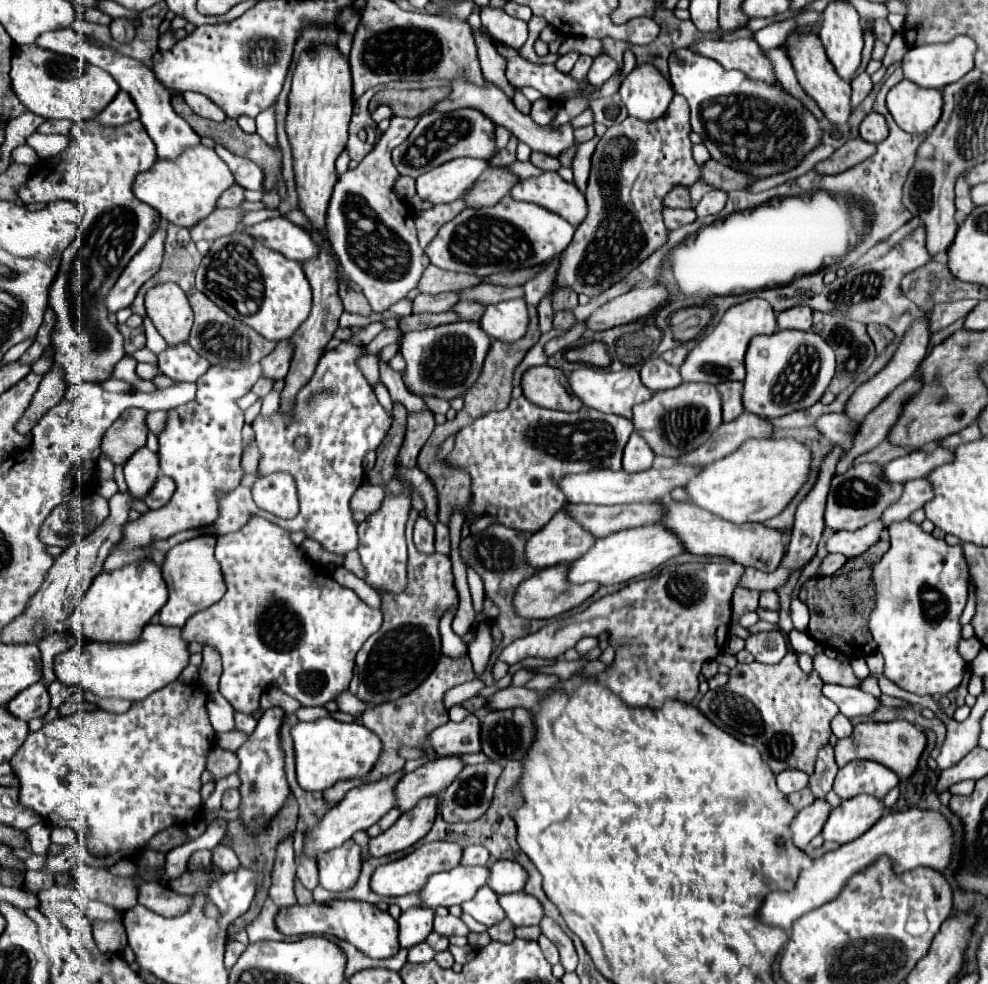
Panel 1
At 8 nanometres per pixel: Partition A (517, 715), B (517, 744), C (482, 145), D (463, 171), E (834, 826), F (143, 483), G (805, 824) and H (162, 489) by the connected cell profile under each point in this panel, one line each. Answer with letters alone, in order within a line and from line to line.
A B
C
D
E
F
G
H

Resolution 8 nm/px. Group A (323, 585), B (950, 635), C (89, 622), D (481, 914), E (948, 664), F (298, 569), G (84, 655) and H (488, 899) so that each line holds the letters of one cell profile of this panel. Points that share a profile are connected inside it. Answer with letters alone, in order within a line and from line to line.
A F
B E
C
D H
G

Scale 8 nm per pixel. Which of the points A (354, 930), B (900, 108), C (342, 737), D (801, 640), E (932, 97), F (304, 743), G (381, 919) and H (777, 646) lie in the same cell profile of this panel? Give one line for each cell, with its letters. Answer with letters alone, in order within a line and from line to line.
A G
B E
C F
D
H

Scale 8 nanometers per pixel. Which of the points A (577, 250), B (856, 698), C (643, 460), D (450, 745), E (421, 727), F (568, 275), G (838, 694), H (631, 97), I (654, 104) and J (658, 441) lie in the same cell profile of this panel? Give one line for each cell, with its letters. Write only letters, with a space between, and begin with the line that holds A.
A F
B G
C
D
E
H I
J

